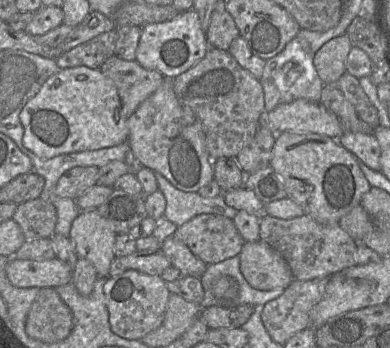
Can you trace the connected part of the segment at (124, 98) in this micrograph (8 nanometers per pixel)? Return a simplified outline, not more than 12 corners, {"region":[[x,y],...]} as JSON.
{"region":[[116,55],[100,70],[116,85],[129,118],[164,81]]}

